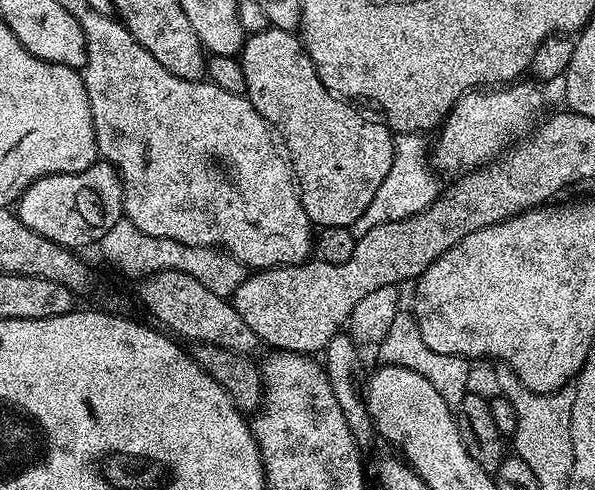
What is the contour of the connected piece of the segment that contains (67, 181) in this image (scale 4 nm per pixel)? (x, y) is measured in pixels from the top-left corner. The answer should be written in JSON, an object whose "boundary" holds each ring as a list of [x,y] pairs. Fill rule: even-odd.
{"boundary":[[[101,159],[79,173],[57,173],[36,179],[16,202],[20,223],[52,243],[82,251],[85,245],[97,246],[117,221],[124,217],[122,180],[109,161]]]}

